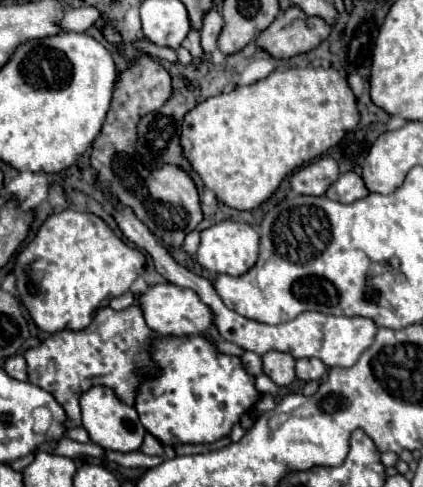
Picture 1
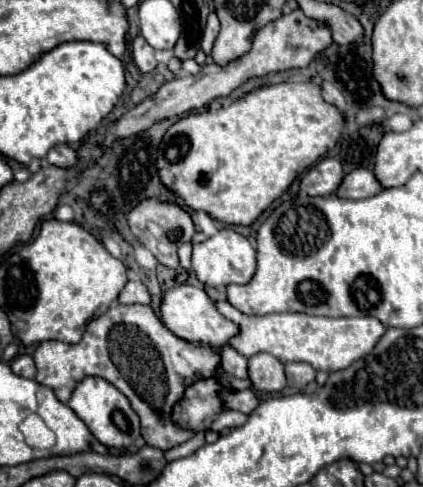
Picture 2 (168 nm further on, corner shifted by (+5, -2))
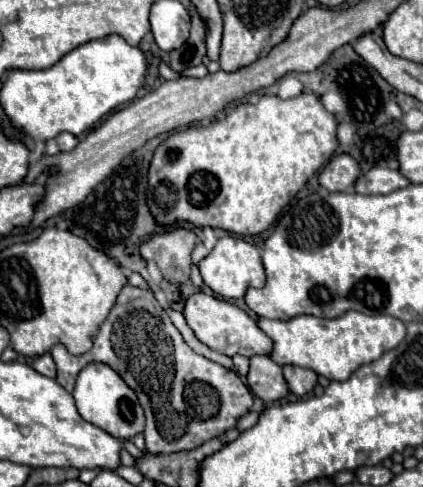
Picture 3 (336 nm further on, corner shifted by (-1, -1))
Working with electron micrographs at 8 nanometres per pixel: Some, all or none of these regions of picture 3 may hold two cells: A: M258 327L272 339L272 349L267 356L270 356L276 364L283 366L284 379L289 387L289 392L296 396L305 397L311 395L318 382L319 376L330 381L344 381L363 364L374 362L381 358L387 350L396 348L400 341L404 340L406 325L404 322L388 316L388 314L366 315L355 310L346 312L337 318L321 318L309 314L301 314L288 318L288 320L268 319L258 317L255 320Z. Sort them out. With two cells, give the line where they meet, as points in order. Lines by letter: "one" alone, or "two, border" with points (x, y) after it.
A: two, border (283, 366), (285, 364), (299, 365), (309, 368), (319, 375)

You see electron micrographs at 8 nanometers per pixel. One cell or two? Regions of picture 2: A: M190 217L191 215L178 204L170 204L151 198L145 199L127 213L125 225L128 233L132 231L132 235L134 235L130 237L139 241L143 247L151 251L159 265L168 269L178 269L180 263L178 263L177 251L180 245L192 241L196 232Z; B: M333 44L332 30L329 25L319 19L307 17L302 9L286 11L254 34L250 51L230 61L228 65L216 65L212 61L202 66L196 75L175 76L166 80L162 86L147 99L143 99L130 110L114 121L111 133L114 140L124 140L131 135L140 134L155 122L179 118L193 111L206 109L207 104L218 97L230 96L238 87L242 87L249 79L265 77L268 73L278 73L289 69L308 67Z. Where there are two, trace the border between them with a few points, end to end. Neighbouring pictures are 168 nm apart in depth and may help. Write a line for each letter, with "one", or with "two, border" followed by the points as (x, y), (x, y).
A: one
B: one

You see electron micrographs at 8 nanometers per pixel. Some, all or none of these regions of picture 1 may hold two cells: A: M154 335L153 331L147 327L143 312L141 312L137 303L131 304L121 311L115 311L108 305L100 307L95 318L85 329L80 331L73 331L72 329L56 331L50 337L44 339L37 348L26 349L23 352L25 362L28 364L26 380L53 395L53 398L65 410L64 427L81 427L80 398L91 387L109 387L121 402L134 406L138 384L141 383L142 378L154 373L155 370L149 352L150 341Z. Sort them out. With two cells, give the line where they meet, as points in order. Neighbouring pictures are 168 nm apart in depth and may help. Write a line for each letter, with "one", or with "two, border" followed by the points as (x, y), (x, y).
A: one

